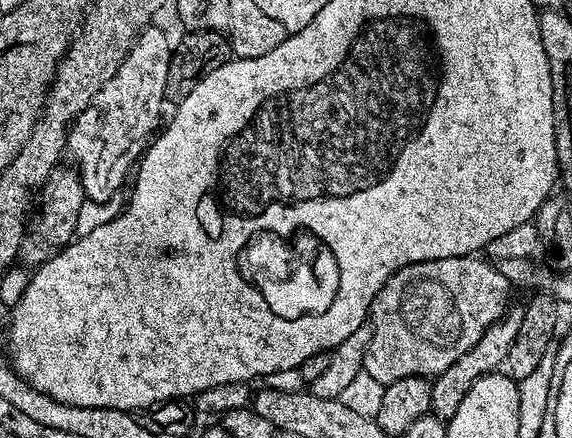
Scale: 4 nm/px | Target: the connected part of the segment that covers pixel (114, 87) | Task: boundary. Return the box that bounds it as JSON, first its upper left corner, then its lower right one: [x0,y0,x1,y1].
[66,28,172,201]

